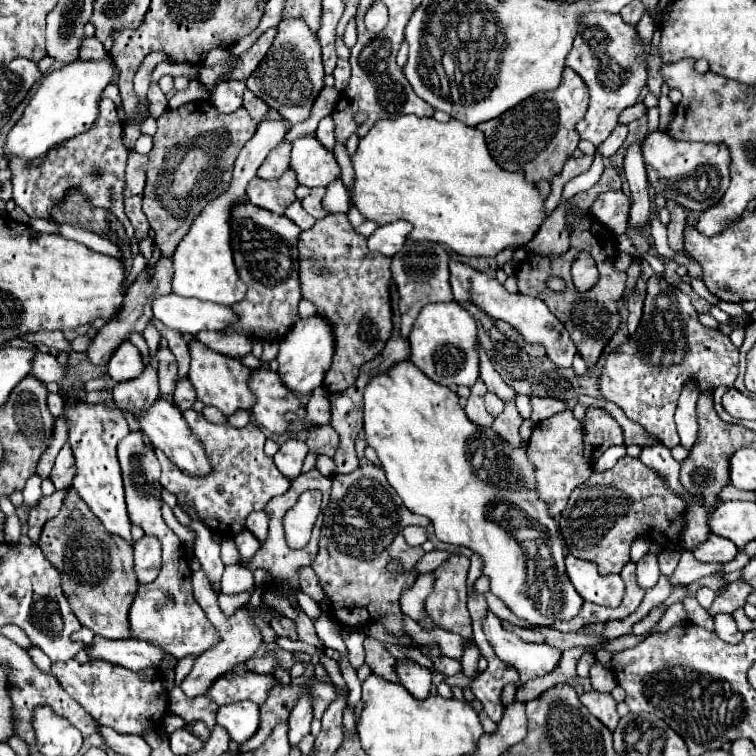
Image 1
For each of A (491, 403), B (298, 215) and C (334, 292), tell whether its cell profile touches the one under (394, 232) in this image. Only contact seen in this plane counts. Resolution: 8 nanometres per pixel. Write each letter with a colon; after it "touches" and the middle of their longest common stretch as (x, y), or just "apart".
A: apart
B: apart
C: touches (376, 251)

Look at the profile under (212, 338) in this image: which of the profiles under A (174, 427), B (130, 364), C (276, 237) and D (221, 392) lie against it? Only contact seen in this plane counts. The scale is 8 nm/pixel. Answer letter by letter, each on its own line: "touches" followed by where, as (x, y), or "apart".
A: apart
B: apart
C: touches (237, 333)
D: touches (214, 349)

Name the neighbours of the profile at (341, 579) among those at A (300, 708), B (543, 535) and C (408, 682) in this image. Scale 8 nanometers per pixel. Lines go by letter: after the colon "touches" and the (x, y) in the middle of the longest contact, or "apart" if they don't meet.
A: apart
B: touches (401, 498)
C: apart

